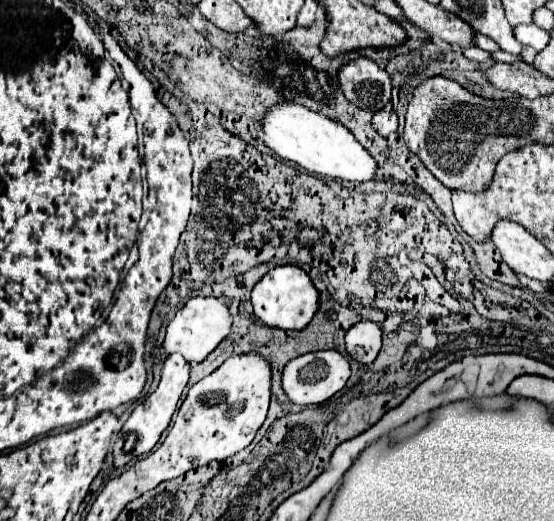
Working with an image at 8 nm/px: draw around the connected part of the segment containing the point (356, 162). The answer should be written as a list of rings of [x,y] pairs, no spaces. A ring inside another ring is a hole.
[[[283,100],[271,106],[263,114],[259,136],[263,144],[271,148],[279,158],[295,162],[311,174],[315,172],[327,178],[341,178],[351,182],[363,182],[375,176],[375,168],[377,168],[375,160],[345,126],[337,122],[329,122],[329,118],[311,112],[301,104]]]

